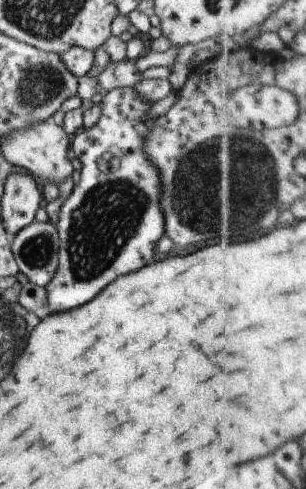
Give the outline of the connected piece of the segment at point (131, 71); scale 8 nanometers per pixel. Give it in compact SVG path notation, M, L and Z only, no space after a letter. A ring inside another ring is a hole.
M129 59L109 62L98 76L103 93L119 87L135 87L143 81L143 78L142 72L135 67L134 61Z

